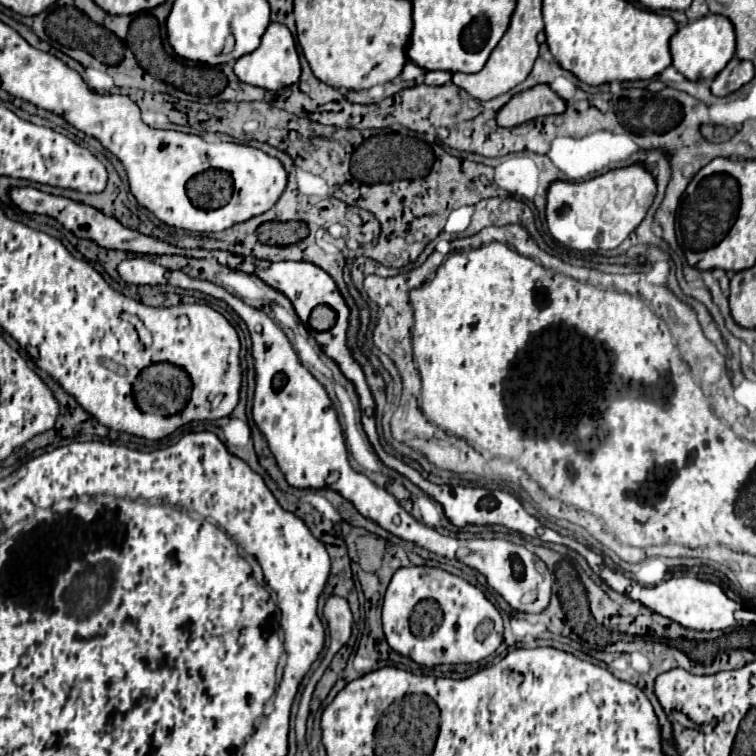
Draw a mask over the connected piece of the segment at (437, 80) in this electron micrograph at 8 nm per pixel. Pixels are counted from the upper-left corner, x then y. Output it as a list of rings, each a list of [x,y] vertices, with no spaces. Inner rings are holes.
[[[428,72],[422,82],[424,84],[430,84],[430,86],[442,86],[446,84],[448,80],[452,80],[452,72]]]

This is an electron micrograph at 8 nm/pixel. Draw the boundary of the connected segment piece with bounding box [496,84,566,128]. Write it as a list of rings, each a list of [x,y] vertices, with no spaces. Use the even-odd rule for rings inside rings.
[[[538,84],[536,88],[516,94],[498,112],[496,120],[498,120],[498,126],[512,128],[540,116],[562,114],[562,112],[566,112],[566,102],[548,84]]]

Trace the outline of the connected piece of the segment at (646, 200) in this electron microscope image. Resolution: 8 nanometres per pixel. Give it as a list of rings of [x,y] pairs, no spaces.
[[[640,164],[610,170],[584,182],[554,182],[548,188],[548,228],[558,242],[574,250],[610,250],[620,246],[636,230],[654,196],[656,182]]]

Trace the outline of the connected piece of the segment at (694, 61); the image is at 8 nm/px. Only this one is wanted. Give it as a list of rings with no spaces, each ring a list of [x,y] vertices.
[[[708,14],[680,28],[670,40],[672,66],[684,74],[688,80],[714,80],[724,66],[734,58],[736,52],[736,32],[734,24],[726,16]]]

